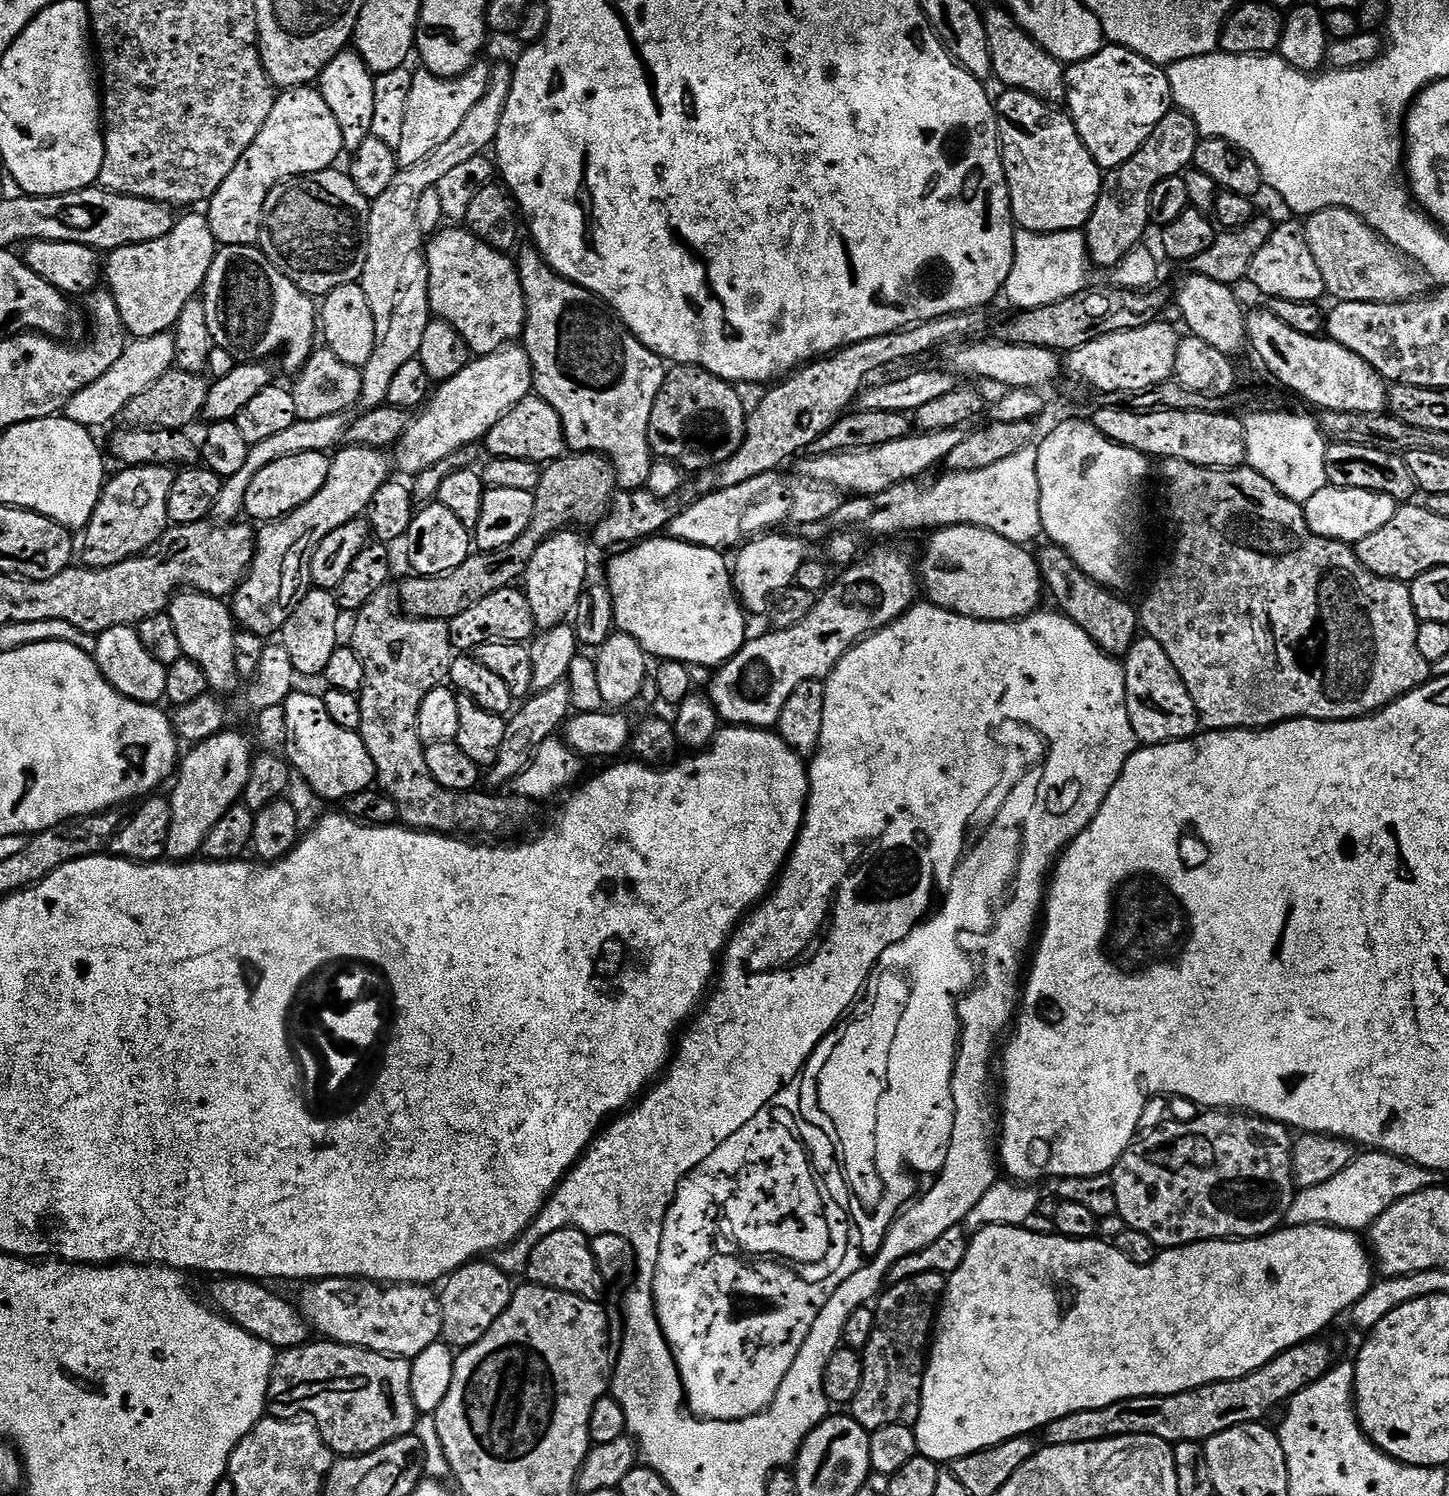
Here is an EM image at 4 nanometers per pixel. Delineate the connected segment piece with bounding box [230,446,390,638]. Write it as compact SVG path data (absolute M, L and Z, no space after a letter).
M341 447L331 457L330 474L322 490L289 516L265 523L261 532L259 529L256 557L230 600L233 621L239 627L241 624L245 633L267 638L271 632L279 633L283 629L312 584L312 556L318 545L324 541L326 534L338 530L338 526L361 519L367 513L374 494L378 494L383 484L389 483L390 460L384 456L387 455L378 448Z

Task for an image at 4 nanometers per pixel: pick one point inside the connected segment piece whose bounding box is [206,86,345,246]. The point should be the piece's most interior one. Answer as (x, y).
(301, 137)

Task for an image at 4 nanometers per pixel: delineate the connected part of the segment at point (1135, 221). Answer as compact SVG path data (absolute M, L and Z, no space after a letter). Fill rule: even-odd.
M1170 110L1164 115L1162 122L1158 122L1158 126L1152 131L1150 138L1146 138L1144 145L1138 150L1138 154L1134 154L1134 158L1130 158L1122 166L1111 169L1103 177L1100 185L1100 197L1094 206L1091 218L1088 219L1084 232L1084 242L1088 246L1088 259L1095 267L1097 264L1100 268L1115 269L1123 260L1128 259L1137 251L1136 243L1143 238L1144 231L1149 231L1150 228L1148 223L1150 190L1154 190L1154 186L1158 186L1158 182L1162 182L1162 178L1181 175L1185 171L1183 168L1192 164L1197 143L1198 133L1192 119L1182 111Z

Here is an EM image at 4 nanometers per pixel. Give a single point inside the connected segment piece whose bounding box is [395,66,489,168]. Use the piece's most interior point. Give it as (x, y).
(436, 107)

